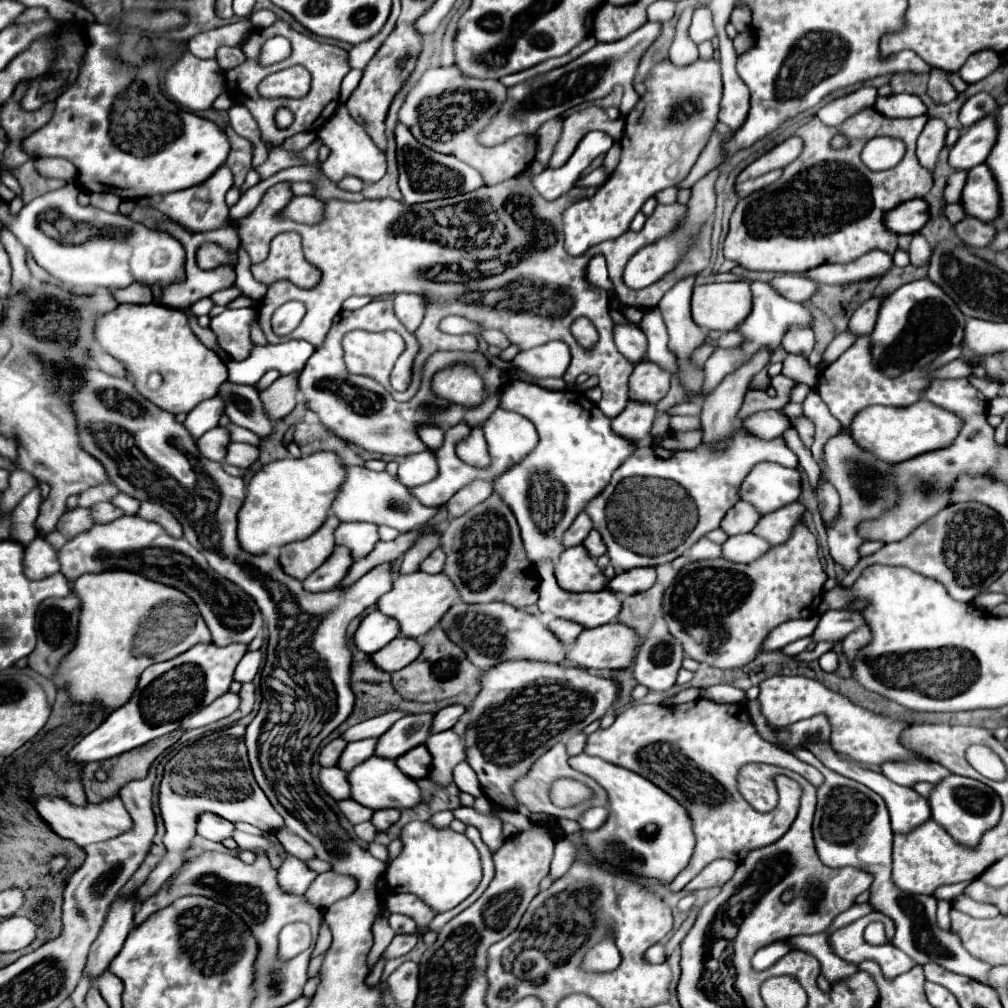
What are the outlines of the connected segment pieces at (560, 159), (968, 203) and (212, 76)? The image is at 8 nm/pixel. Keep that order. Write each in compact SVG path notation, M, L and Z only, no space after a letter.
M588 107L584 111L572 113L570 117L564 119L564 131L562 131L562 139L558 141L552 159L550 159L550 167L562 167L570 155L574 153L576 145L580 143L580 139L594 131L600 129L608 135L612 135L616 141L622 137L622 127L624 127L624 119L608 119L606 111L600 107Z
M986 163L968 171L968 181L962 191L964 209L980 221L996 221L1000 217L1000 191Z
M190 51L182 53L166 73L168 95L190 111L210 109L224 89L226 77L216 59L198 59Z

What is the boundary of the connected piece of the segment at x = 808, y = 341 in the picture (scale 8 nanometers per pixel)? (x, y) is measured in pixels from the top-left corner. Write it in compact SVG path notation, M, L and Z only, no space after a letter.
M790 327L788 333L782 339L782 347L788 353L796 353L796 355L804 355L808 357L814 349L814 333L808 327Z

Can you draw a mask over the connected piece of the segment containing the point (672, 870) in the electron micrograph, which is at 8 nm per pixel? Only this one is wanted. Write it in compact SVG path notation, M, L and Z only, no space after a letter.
M580 753L576 757L570 757L570 767L590 775L608 791L608 821L598 831L580 831L592 855L618 871L642 877L656 877L670 883L690 861L696 845L690 817L686 817L686 809L682 809L682 805L678 805L674 797L654 787L652 781L646 781L646 777L604 759Z

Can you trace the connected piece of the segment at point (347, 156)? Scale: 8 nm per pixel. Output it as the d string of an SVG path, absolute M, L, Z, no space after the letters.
M336 109L334 117L330 117L330 121L326 121L326 125L318 131L318 137L330 149L330 155L320 169L332 183L338 183L344 177L358 177L364 183L376 183L384 177L386 173L384 153L380 153L380 149L374 145L368 133L350 117L348 109Z

